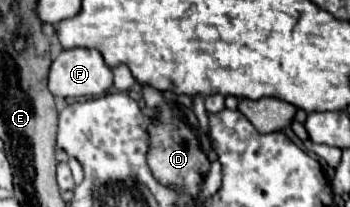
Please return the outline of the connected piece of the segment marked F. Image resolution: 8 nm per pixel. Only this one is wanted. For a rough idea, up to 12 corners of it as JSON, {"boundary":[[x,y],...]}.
{"boundary":[[61,50],[51,64],[53,96],[101,96],[113,70],[99,50]]}

